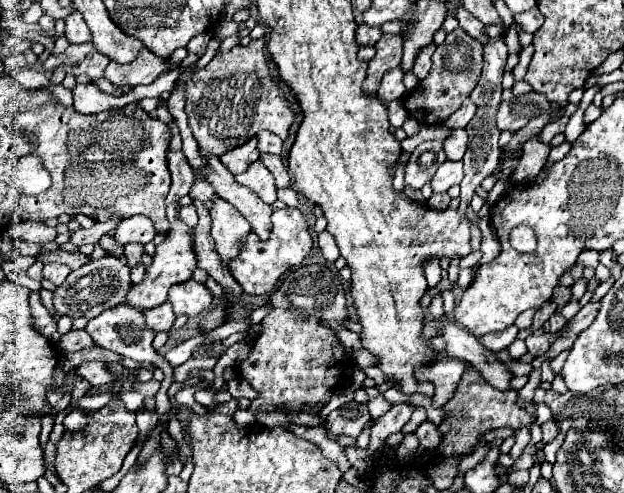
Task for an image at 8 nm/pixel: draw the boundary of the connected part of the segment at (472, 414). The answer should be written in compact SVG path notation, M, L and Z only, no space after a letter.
M476 369L464 371L462 381L456 389L456 395L444 405L444 409L450 413L450 417L440 425L444 439L442 439L442 445L436 449L436 453L440 453L442 457L468 453L478 443L482 433L488 433L492 429L500 429L500 427L520 429L534 421L530 415L526 415L526 409L516 405L516 391L512 391L512 389L498 391L498 389L490 387Z

